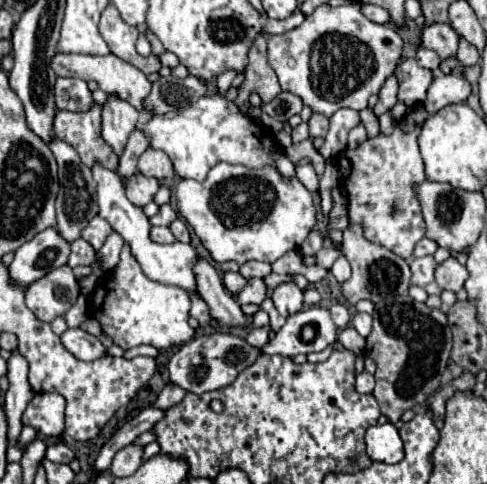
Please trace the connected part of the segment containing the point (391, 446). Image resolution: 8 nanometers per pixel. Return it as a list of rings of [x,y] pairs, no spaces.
[[[394,424],[370,426],[366,430],[366,454],[374,462],[396,464],[404,458],[404,444]]]

